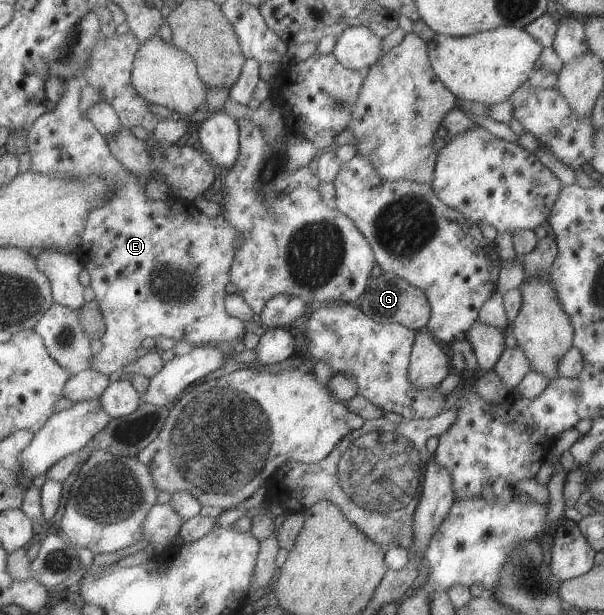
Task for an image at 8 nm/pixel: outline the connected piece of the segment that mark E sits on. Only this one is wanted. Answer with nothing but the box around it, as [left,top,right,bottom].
[28,73,247,377]

